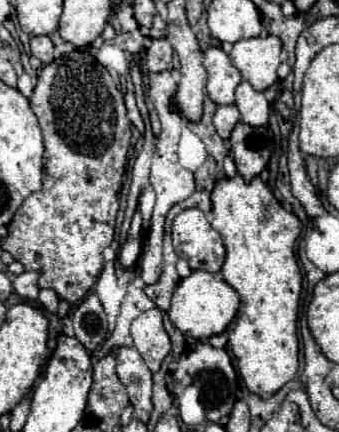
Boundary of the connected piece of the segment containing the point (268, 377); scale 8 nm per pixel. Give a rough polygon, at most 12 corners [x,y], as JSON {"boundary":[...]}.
{"boundary":[[221,177],[211,227],[241,295],[229,347],[253,393],[299,369],[301,221]]}

